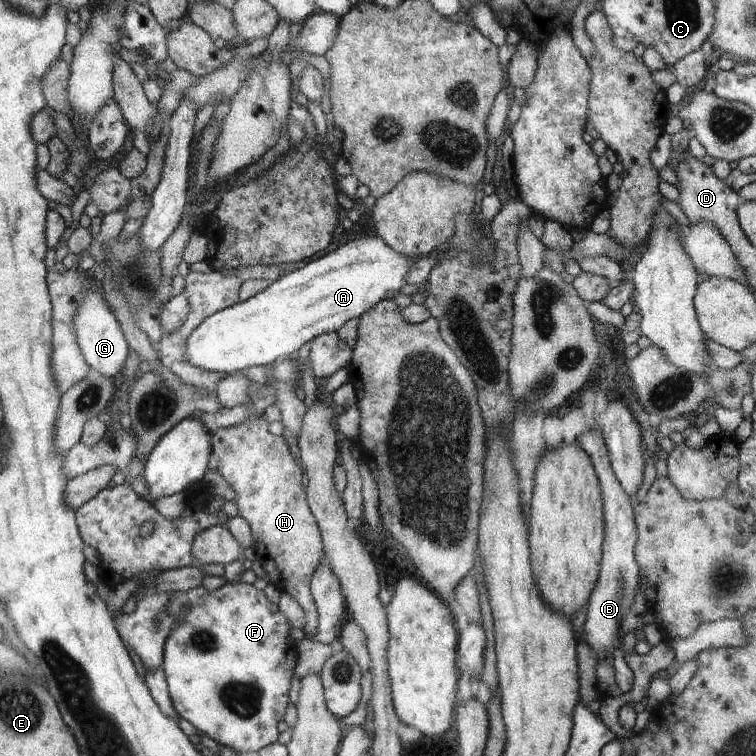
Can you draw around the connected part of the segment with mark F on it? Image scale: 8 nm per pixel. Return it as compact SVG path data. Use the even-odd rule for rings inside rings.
M244 580L228 582L210 594L203 586L170 595L165 611L181 619L173 624L163 648L162 668L173 707L198 733L240 752L259 752L278 742L278 722L284 720L288 691L295 674L299 637L289 620L260 589Z

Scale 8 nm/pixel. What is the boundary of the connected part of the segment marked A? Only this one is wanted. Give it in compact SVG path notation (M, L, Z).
M378 235L357 237L333 252L306 263L303 268L283 274L251 299L238 302L206 318L187 338L187 359L202 370L232 375L248 367L270 364L282 356L299 356L317 336L336 333L348 320L361 317L386 299L388 292L399 292L407 283L408 272L414 268L417 260L418 258L411 259L396 252Z

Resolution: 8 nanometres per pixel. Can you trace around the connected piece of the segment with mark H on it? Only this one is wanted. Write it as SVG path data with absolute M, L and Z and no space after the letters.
M252 415L239 425L219 427L210 437L212 453L218 456L219 473L236 491L238 499L234 502L237 504L239 516L248 521L254 540L265 546L267 566L269 567L269 562L278 562L276 566L280 574L274 574L271 570L266 572L269 582L276 588L282 588L282 592L288 593L302 607L305 625L301 634L313 637L318 632L319 614L311 593L311 578L324 557L321 532L307 503L305 487L302 485L302 465L292 457L283 436L270 433L268 424L262 415Z

